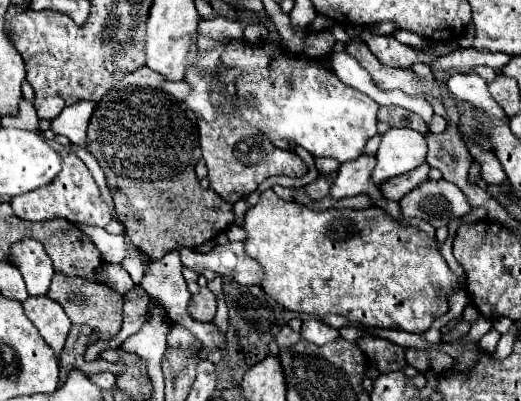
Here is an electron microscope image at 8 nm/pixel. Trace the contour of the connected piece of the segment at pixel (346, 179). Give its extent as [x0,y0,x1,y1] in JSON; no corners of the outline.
[328,154,400,212]

